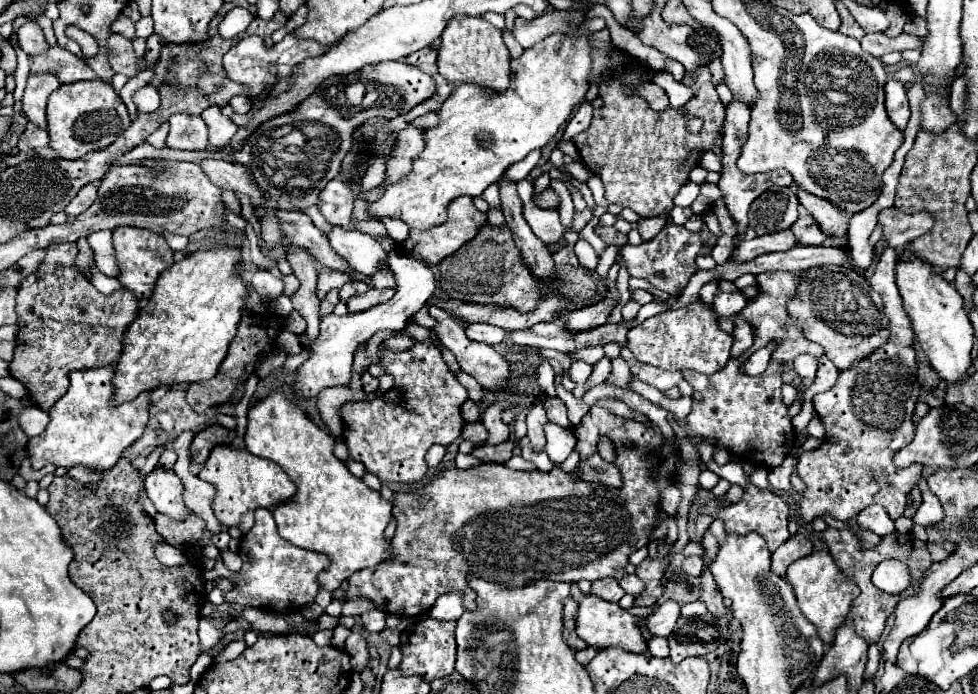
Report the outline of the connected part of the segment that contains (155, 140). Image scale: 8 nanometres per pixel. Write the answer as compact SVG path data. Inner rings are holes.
M162 123L146 141L150 143L150 145L154 145L154 147L164 147L164 139L166 139L166 135L168 135L168 123Z

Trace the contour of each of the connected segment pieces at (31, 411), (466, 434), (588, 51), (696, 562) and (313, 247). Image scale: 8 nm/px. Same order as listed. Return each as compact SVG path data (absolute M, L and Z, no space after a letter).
M34 405L24 407L24 411L22 411L22 415L20 415L20 427L28 433L28 437L34 437L34 435L44 433L44 431L46 431L46 429L44 429L46 423L50 423L48 413L40 411L40 409L34 407Z
M482 421L476 423L464 423L462 427L462 437L470 443L484 443L488 439L488 429L484 427Z
M582 23L570 27L566 33L558 31L548 35L544 41L526 49L520 57L510 61L510 87L502 93L486 89L482 85L462 83L452 91L438 111L440 125L424 131L426 149L414 161L412 171L398 185L390 185L384 195L368 207L376 219L398 217L416 229L430 229L446 221L446 207L460 195L476 197L490 183L496 183L510 165L522 161L530 151L542 149L560 129L562 123L572 115L572 107L584 101L588 91L588 77L592 73L592 31L584 29Z
M696 555L686 557L682 569L684 569L684 573L688 573L688 575L692 575L692 577L698 577L698 575L702 573L702 559L696 557Z
M278 209L276 215L282 221L282 231L286 235L286 245L306 247L324 267L340 271L340 273L346 271L346 275L350 275L350 279L356 281L356 277L354 277L356 271L352 269L352 265L346 259L342 259L340 255L334 253L328 239L324 237L324 233L318 227L314 227L314 223L304 213Z

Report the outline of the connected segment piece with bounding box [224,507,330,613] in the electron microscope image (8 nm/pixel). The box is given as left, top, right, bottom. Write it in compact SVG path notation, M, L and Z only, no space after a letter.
M264 507L256 511L254 527L246 535L242 535L238 553L244 561L240 569L242 581L234 585L234 591L224 601L232 605L236 603L238 607L262 607L262 609L270 609L276 613L298 611L302 605L312 603L320 589L318 575L330 565L324 553L306 551L284 541L276 531L272 513Z

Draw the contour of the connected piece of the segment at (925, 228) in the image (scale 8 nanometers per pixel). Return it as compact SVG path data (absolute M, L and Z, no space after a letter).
M890 207L890 209L884 209L878 215L878 219L884 227L884 237L894 249L902 249L906 243L918 239L920 235L928 233L934 227L934 217L926 211L908 215L896 207Z

